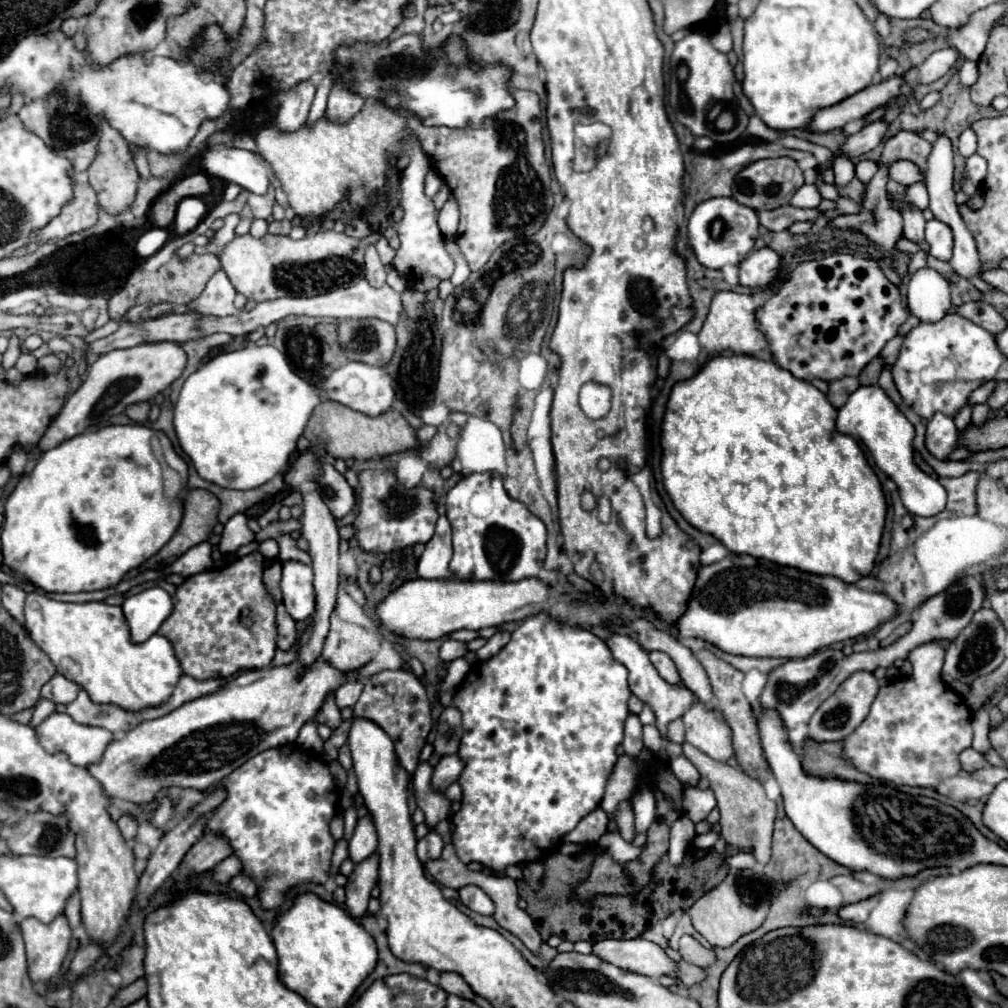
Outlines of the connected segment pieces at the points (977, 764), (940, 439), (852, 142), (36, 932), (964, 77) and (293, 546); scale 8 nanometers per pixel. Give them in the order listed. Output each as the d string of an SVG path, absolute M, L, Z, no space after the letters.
M973 748L963 750L963 754L959 756L959 760L961 760L961 768L965 772L975 772L975 770L981 770L981 768L989 766L989 762L985 760L985 756L981 752L973 750Z
M935 412L927 424L925 446L933 458L947 462L949 454L959 446L959 432L953 420L947 418L945 414Z
M877 120L877 122L871 122L867 126L863 126L857 134L849 136L847 144L843 146L843 150L849 154L849 156L861 156L869 150L873 150L881 140L883 136L887 134L887 128L889 124L885 120Z
M61 914L51 924L43 924L35 918L25 918L21 922L21 932L23 932L23 940L25 940L25 950L27 950L27 974L29 974L31 982L43 984L43 982L53 980L59 974L61 964L69 950L71 928L67 926L67 918Z
M965 60L965 64L959 68L959 78L961 78L961 84L963 84L963 86L971 86L971 84L975 84L977 78L979 78L977 62Z
M281 534L275 538L277 544L279 544L279 560L281 562L289 562L289 560L295 560L295 562L303 562L303 564L311 564L311 556L309 552L301 550L297 546L297 542L289 536L289 534Z

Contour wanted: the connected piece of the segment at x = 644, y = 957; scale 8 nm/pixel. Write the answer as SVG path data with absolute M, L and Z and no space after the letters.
M601 940L593 946L593 954L601 960L619 966L623 970L659 978L671 976L679 978L679 966L673 962L665 950L649 940Z

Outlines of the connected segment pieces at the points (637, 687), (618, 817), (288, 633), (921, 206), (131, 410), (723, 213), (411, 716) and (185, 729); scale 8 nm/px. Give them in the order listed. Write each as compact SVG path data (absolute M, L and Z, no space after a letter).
M619 632L611 634L611 638L607 640L607 646L611 648L615 660L621 662L629 670L629 688L631 688L631 692L641 702L645 702L645 704L649 704L653 708L653 712L657 716L657 728L663 738L666 738L667 722L671 722L675 718L681 718L685 714L685 710L695 702L693 694L683 686L671 686L671 684L663 682L663 678L659 678L655 666L651 664L649 654L637 642L633 642L627 634L619 634Z
M623 800L617 806L617 810L611 814L609 820L617 824L617 832L621 834L621 838L625 842L633 842L633 838L635 838L635 812L633 812L631 800Z
M281 602L277 604L277 628L279 628L279 642L277 642L279 648L285 652L291 650L293 644L297 642L297 626Z
M917 182L917 184L911 184L909 188L905 188L903 196L897 200L897 198L891 198L889 194L889 204L891 208L895 210L901 210L905 206L911 206L911 208L917 208L917 210L925 210L927 208L927 190L925 190L925 184L923 182Z
M139 402L139 404L135 404L135 406L129 406L129 408L125 410L125 414L127 414L133 422L143 424L143 422L147 422L147 418L149 418L149 410L151 410L151 404L149 404L149 402Z
M711 198L701 202L689 218L689 244L703 266L719 270L723 266L737 266L753 250L757 230L759 216L755 210L739 206L733 198Z
M383 670L379 674L373 674L365 682L361 698L353 706L353 718L365 718L381 726L395 744L399 764L407 770L407 774L415 772L419 764L421 748L425 746L433 722L431 722L431 704L429 704L427 690L413 672Z
M317 660L311 666L289 664L243 672L211 694L185 702L157 720L141 722L123 740L111 742L103 760L89 766L89 772L103 784L107 796L141 806L147 806L165 786L207 790L255 754L293 744L299 730L315 720L327 694L335 692L343 678L345 672L327 660Z

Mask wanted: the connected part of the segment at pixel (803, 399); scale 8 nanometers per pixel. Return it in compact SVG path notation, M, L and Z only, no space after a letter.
M739 354L715 356L691 380L675 384L671 398L667 402L663 436L661 436L661 446L663 446L661 470L663 470L665 490L669 492L675 508L691 526L707 534L713 534L721 544L725 544L735 554L749 554L753 558L763 558L779 566L797 568L801 572L809 572L817 576L835 576L847 584L855 584L857 580L861 580L861 576L867 576L875 566L875 558L879 554L879 544L883 536L885 516L887 516L887 500L877 474L867 462L863 448L851 436L839 434L835 430L835 418L837 418L837 410L829 404L829 400L821 390L817 390L805 380L791 376L787 370L775 366L773 362L751 358L751 356L739 356Z

